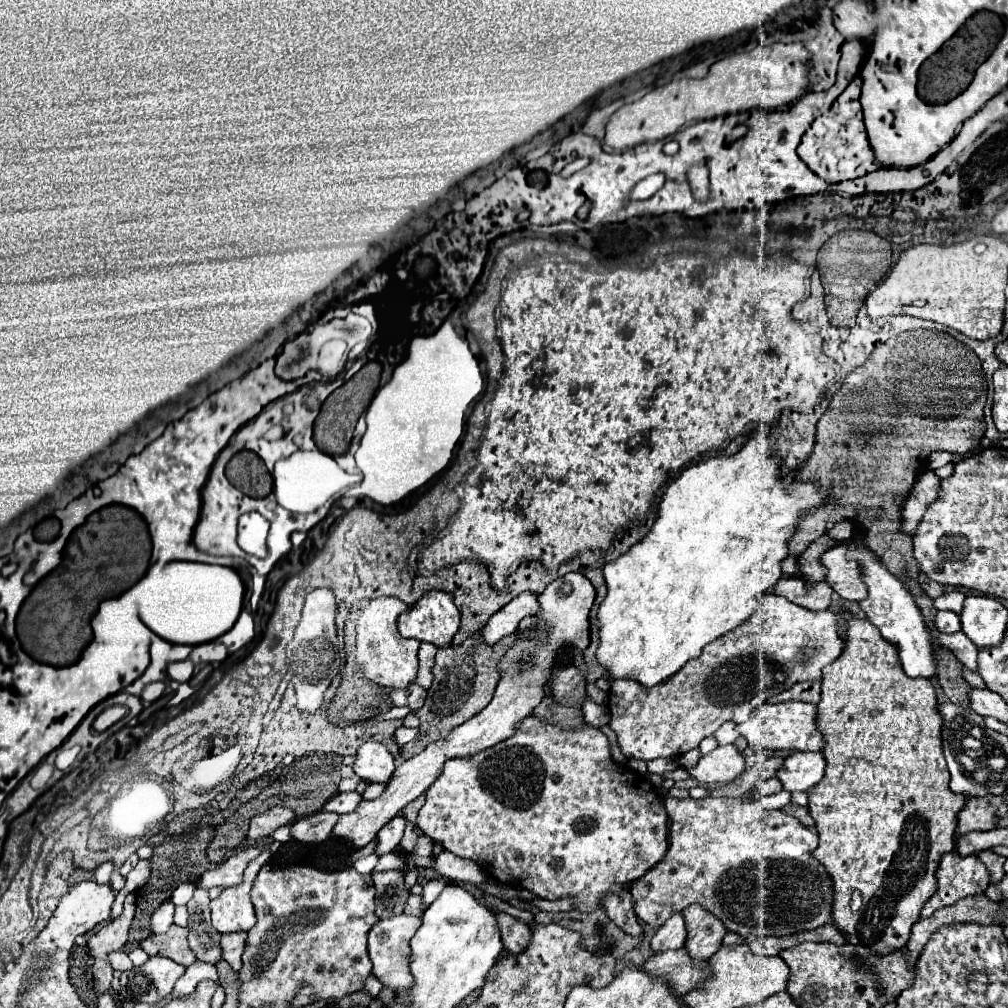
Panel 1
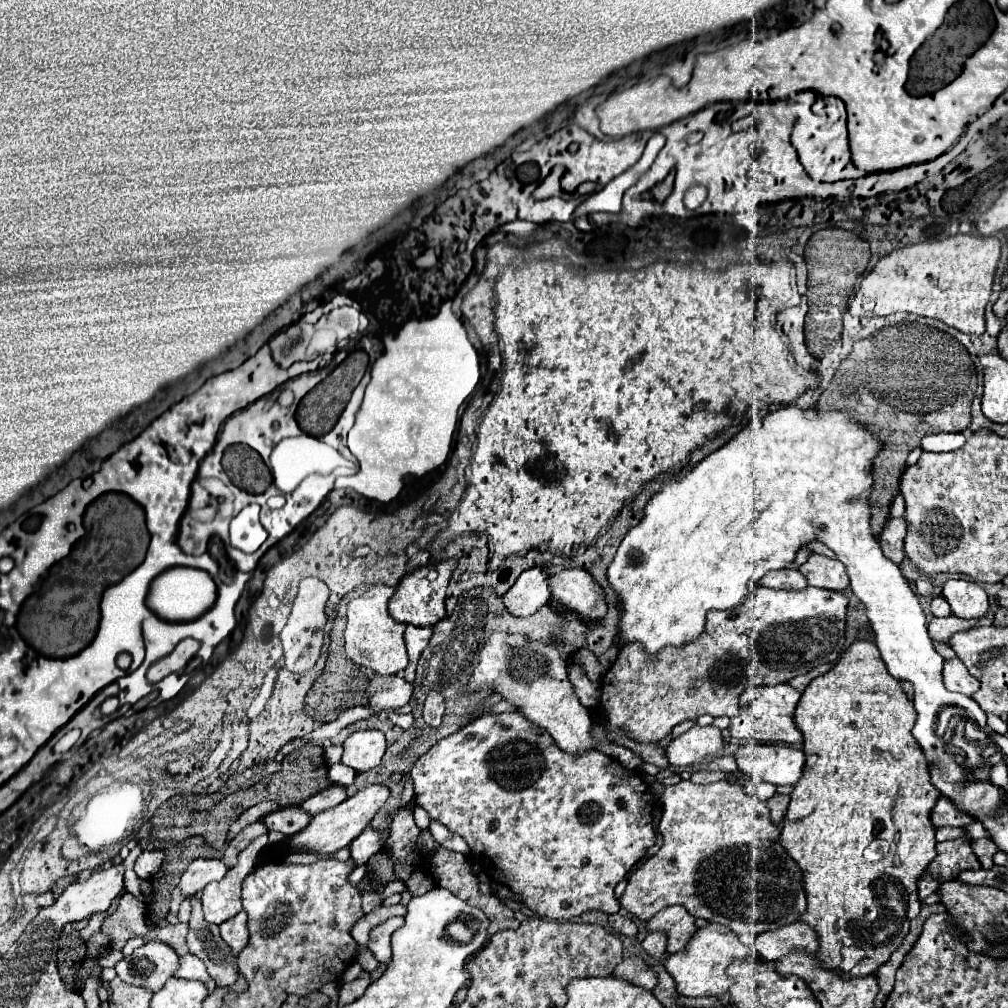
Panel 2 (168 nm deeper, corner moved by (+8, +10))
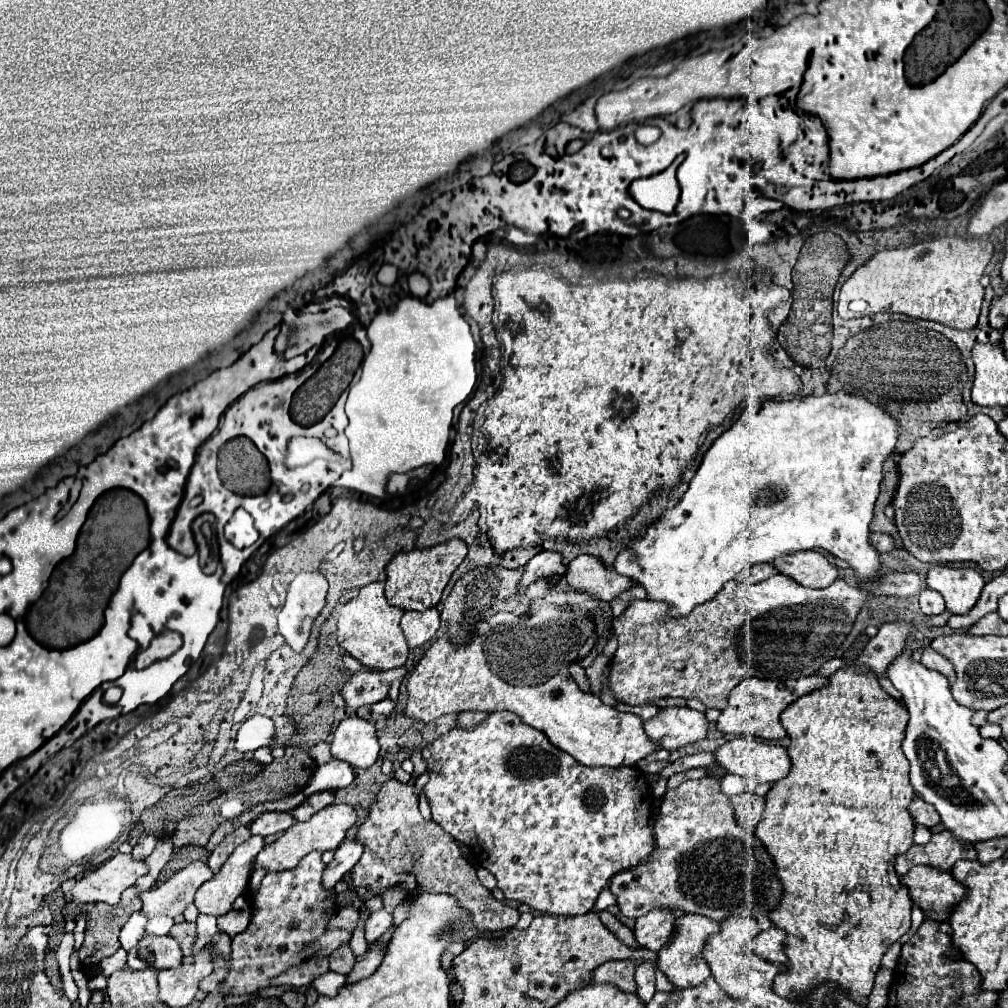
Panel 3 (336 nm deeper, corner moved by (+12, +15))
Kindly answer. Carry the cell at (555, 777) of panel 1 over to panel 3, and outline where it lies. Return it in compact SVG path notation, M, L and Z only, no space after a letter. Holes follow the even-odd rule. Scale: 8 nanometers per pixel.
M492 712L486 720L482 720L480 724L476 724L472 730L466 728L452 728L448 732L444 732L440 738L436 738L430 746L420 750L424 762L426 762L426 772L428 772L428 782L424 786L424 794L428 798L430 810L432 810L432 820L436 824L440 824L454 840L466 844L476 858L480 858L480 864L492 872L498 880L498 888L504 892L504 896L508 900L516 900L522 904L528 904L532 910L544 912L544 914L556 914L556 916L578 916L578 914L586 914L594 908L598 894L608 886L610 878L622 870L634 868L636 864L640 864L646 856L650 856L650 852L654 850L654 838L652 838L652 830L648 828L648 812L652 810L652 790L646 782L646 776L640 768L630 768L630 766L622 766L622 768L608 768L608 766L584 766L580 762L576 762L570 754L558 750L540 730L530 728L528 724L524 724L514 712Z

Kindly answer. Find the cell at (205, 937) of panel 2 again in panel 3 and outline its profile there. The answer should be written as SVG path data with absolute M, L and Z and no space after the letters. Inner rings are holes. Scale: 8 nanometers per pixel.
M214 934L214 938L206 944L212 952L212 974L200 984L200 990L212 992L230 972L230 936L228 934Z

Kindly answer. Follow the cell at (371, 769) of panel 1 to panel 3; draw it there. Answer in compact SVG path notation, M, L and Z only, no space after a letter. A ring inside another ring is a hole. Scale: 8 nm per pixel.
M346 718L338 724L330 744L336 760L348 762L352 768L368 768L378 758L378 734L372 722L362 718Z

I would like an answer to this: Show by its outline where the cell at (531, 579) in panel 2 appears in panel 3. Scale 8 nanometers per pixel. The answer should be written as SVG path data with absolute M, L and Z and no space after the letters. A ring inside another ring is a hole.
M540 552L536 556L532 556L528 560L528 564L524 566L524 574L518 582L518 592L524 592L530 584L542 580L542 578L554 578L554 576L562 576L566 572L566 566L562 564L562 556L558 556L558 552Z

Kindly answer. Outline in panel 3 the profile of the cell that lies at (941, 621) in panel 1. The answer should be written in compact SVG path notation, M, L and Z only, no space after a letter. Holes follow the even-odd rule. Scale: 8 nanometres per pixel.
M924 588L920 592L920 610L928 616L936 616L936 614L942 614L946 608L944 608L944 600L938 592L934 592L930 588Z

